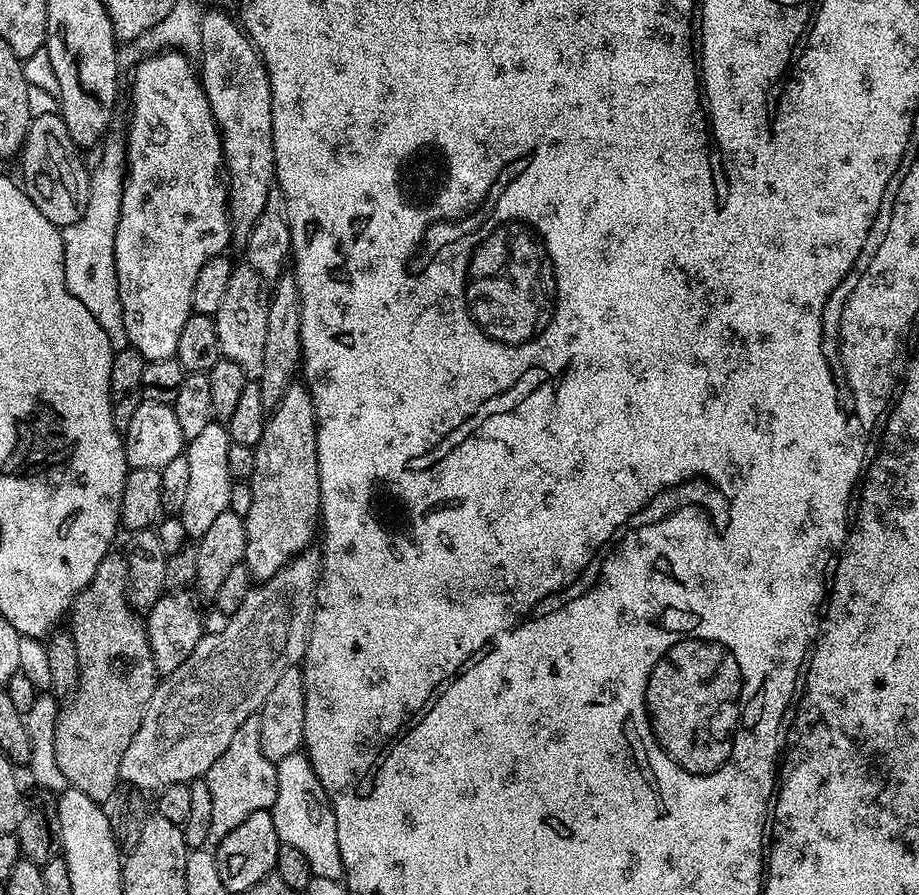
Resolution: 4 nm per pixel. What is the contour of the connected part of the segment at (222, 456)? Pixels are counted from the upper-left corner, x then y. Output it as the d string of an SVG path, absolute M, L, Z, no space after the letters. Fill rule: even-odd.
M213 422L202 429L195 443L200 447L200 461L192 464L190 486L184 493L178 505L178 515L182 526L186 526L189 538L199 538L206 534L207 528L214 523L218 514L229 511L232 500L234 481L228 469L228 445L230 437L223 423Z

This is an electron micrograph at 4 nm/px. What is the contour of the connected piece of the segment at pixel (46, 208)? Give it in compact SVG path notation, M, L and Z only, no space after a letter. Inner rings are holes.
M59 114L53 116L37 115L28 127L28 137L24 140L22 157L24 168L28 173L22 179L24 192L46 214L49 225L61 230L71 226L83 218L88 201L89 173L76 172L77 149L72 143L68 127L64 124L64 117Z

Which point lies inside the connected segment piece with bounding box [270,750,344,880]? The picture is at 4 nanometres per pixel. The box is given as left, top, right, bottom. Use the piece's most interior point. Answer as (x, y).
(302, 814)

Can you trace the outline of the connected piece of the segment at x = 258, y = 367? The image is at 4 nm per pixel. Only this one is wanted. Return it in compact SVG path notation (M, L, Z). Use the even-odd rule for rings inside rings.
M240 262L233 267L222 306L218 306L216 329L220 355L231 364L236 364L242 374L252 382L259 381L262 374L262 357L266 354L266 318L269 297L266 295L265 281L248 263Z

